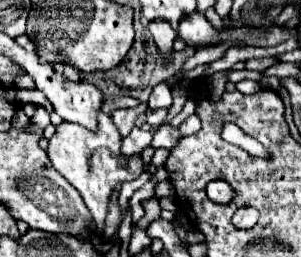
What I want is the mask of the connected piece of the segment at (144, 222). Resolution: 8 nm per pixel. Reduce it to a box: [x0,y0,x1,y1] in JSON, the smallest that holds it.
[136,199,161,230]

